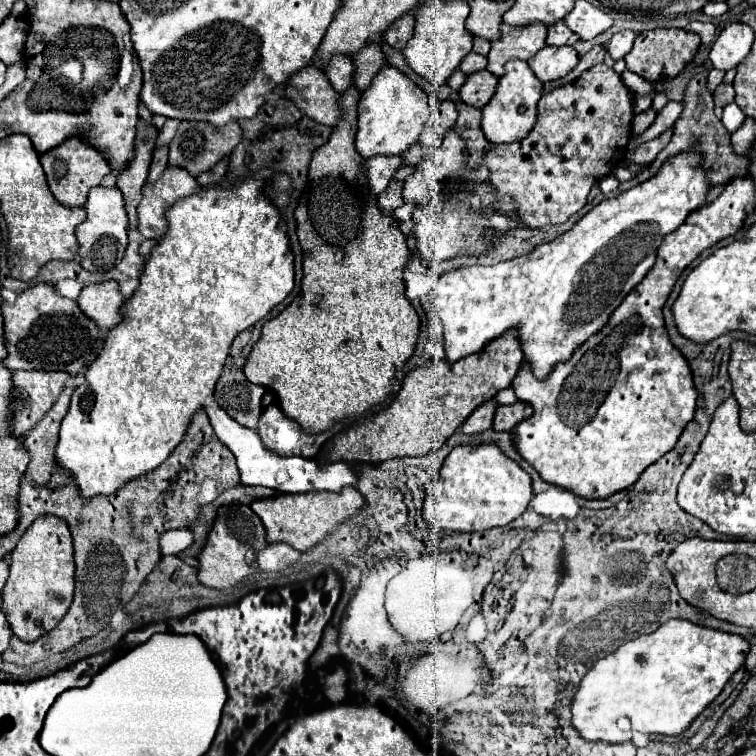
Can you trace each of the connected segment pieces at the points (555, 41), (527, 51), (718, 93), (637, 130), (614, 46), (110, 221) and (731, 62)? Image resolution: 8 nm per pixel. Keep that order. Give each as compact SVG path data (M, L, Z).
M562 22L548 28L548 44L550 46L566 46L570 36L572 36L572 32Z
M502 24L500 40L492 42L492 50L488 54L488 72L494 76L504 76L504 64L508 60L528 60L540 48L546 46L546 26L532 24L524 28L512 28Z
M720 84L716 90L714 90L714 104L716 106L728 106L730 102L734 102L734 88L732 84Z
M650 108L650 110L646 110L646 112L642 112L642 114L636 114L636 118L634 118L634 136L638 136L638 134L642 134L652 122L654 122L654 110Z
M622 30L622 32L614 34L612 40L610 40L610 44L608 44L608 48L606 48L608 54L610 54L614 60L624 58L624 56L632 50L634 38L636 38L636 34L634 34L632 30Z
M96 186L88 194L86 202L88 218L82 222L76 230L78 242L80 242L80 264L88 272L106 272L116 266L116 262L124 256L124 250L128 246L128 218L124 210L122 192L116 186Z
M744 22L728 24L710 50L710 62L718 70L736 68L748 54L754 42L754 30Z

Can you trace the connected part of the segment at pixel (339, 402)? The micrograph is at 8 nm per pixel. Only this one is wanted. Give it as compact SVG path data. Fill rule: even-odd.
M350 88L346 92L342 92L342 98L340 98L340 104L342 104L342 120L338 122L338 126L334 128L330 140L316 148L312 158L310 158L310 166L308 166L308 180L306 180L306 188L302 192L302 196L298 198L298 206L294 210L294 218L296 218L296 234L298 234L298 242L302 246L302 252L304 252L304 278L302 278L302 288L298 292L298 296L276 316L272 318L270 322L264 324L262 328L262 336L260 340L256 342L256 346L252 348L246 364L244 364L244 374L246 378L252 382L252 384L260 384L264 388L270 388L278 394L280 398L280 408L282 412L296 420L308 434L320 434L324 430L328 430L334 422L342 420L342 418L352 418L352 416L358 416L362 412L366 412L370 406L382 402L388 392L390 392L390 380L394 378L394 374L398 370L402 370L402 366L406 364L406 360L412 356L414 352L414 346L416 346L416 340L418 340L418 328L420 328L420 318L416 314L416 310L412 308L410 300L406 298L404 294L404 278L402 278L402 272L404 272L404 266L408 264L408 258L410 258L410 250L406 246L406 236L400 232L398 228L398 220L384 212L380 206L378 206L378 200L376 196L370 192L370 186L368 186L368 176L362 168L364 164L364 158L358 154L358 150L354 148L354 136L356 136L356 104L360 100L360 92L356 88Z

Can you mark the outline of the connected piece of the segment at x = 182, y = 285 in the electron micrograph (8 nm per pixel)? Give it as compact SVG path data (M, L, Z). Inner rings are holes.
M244 180L232 188L216 184L202 188L182 202L178 200L166 212L168 230L152 250L140 276L140 286L126 302L128 306L124 306L126 318L108 332L100 356L88 366L84 374L86 382L74 390L68 414L62 418L56 464L74 476L80 496L114 494L126 482L158 468L184 440L192 416L198 410L206 410L218 440L234 452L242 484L246 486L268 486L290 494L318 490L340 492L344 486L358 486L358 472L346 462L320 466L302 456L280 456L266 450L258 432L228 418L214 398L214 386L232 340L262 320L294 288L294 256L288 246L286 222L264 196L264 186L266 180Z

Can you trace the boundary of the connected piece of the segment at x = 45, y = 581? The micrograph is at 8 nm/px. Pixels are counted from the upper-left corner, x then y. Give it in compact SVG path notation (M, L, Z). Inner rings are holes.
M40 516L24 532L10 554L10 576L2 590L2 608L12 632L24 642L36 642L68 612L74 594L74 548L68 524L56 516Z

